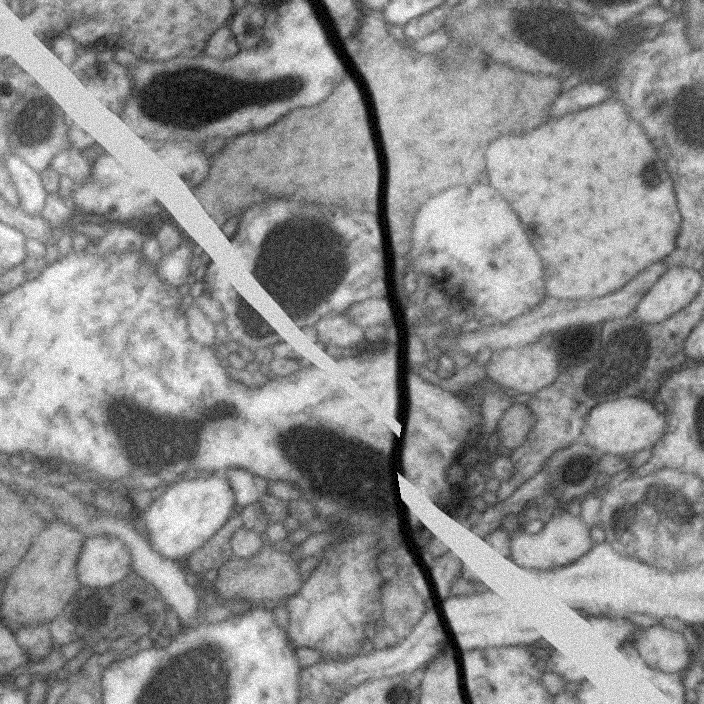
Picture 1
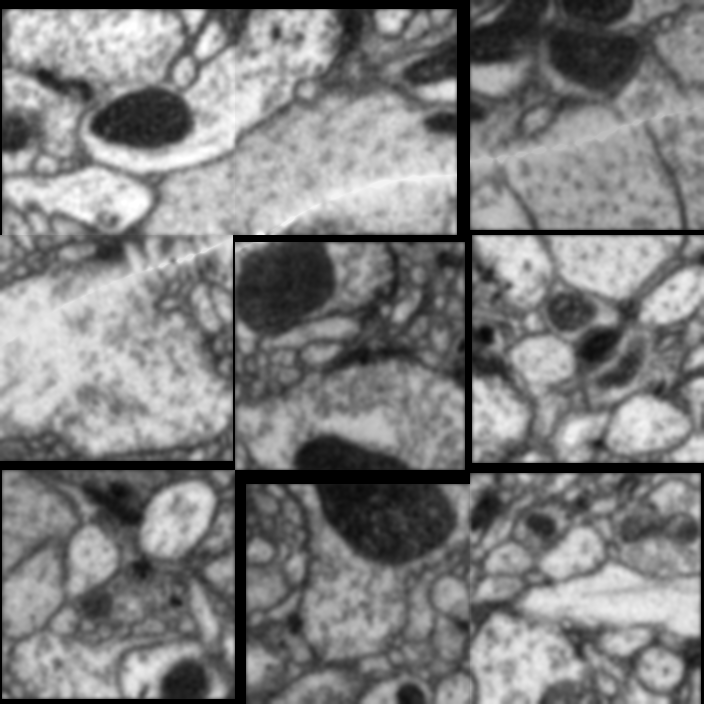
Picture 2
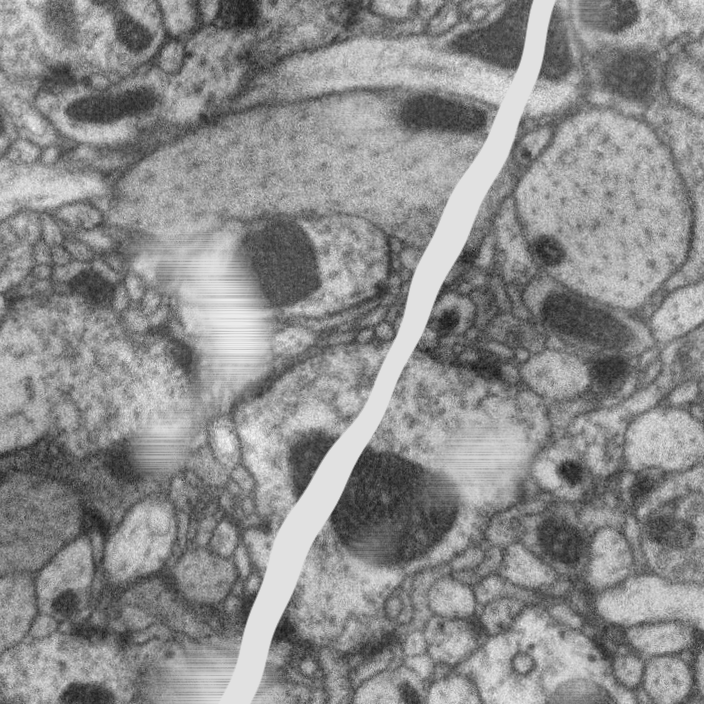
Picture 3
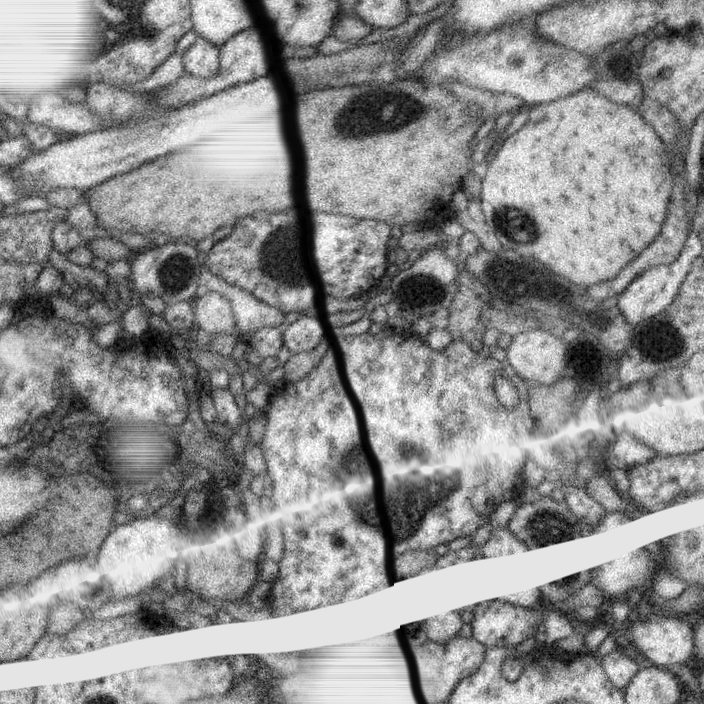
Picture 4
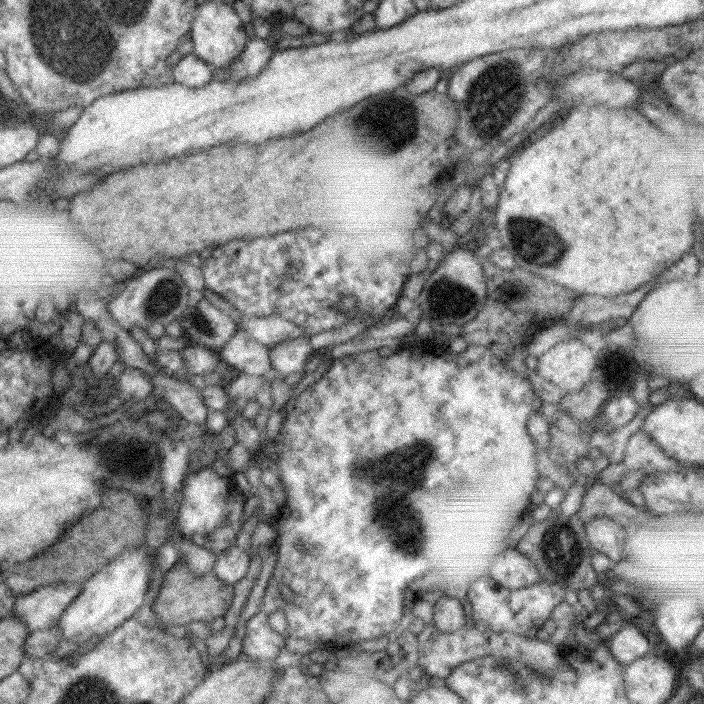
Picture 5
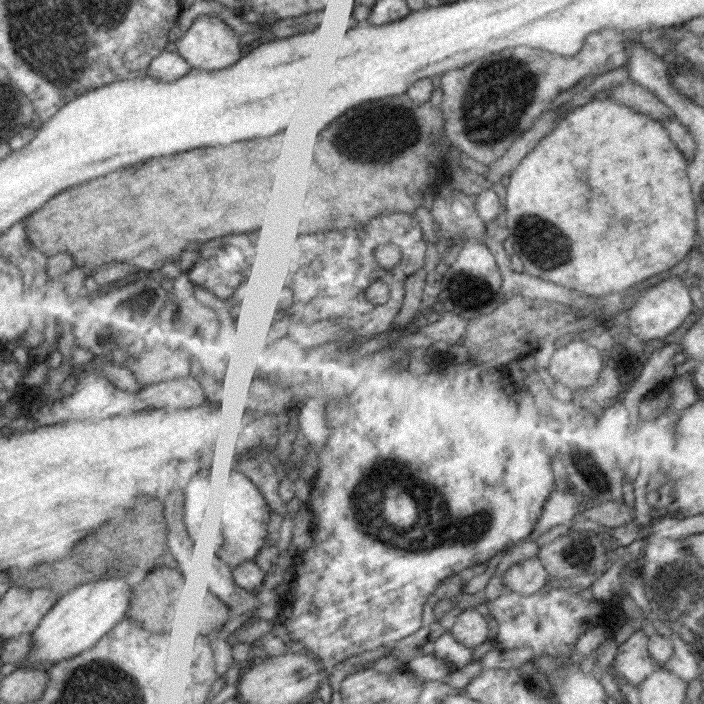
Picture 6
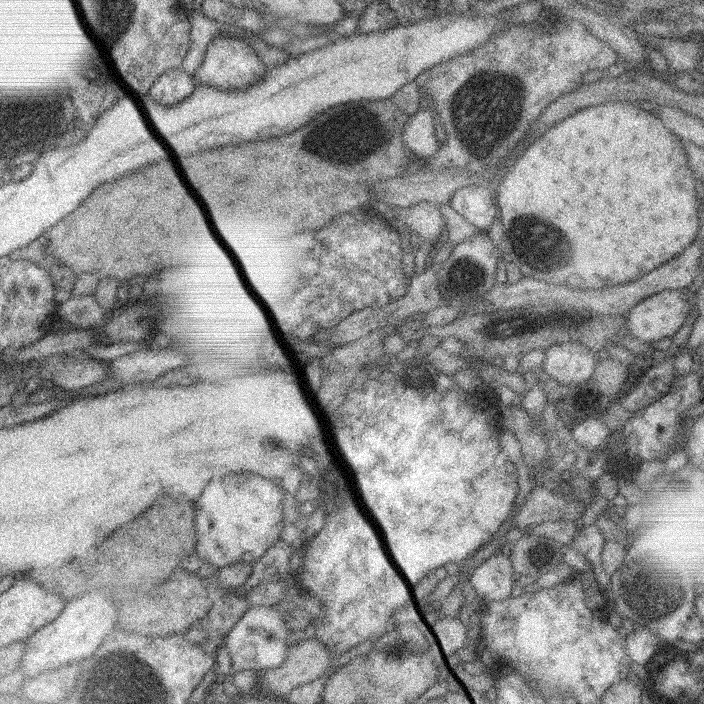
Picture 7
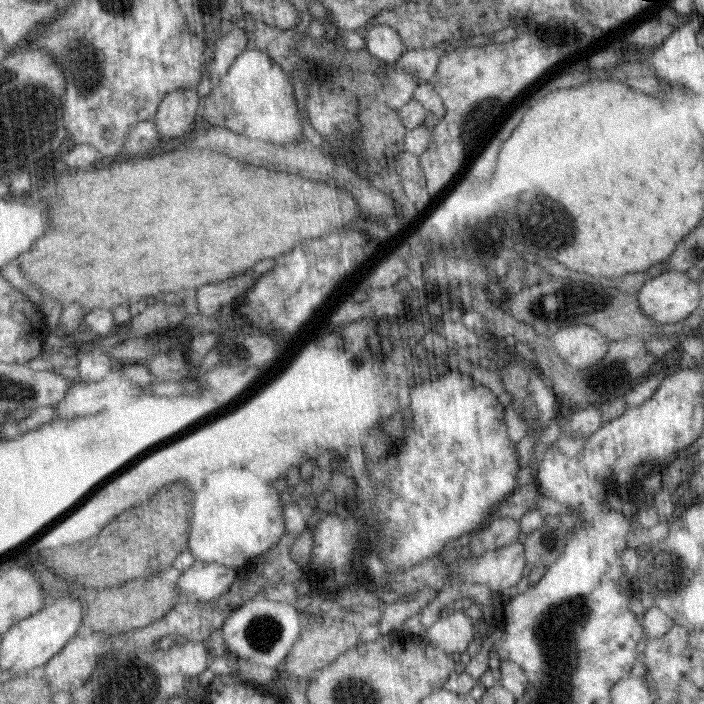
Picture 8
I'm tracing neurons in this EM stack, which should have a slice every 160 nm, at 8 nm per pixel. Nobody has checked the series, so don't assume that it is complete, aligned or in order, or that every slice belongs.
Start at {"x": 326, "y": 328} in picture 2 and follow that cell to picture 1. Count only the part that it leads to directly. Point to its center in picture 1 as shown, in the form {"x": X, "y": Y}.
{"x": 372, "y": 311}

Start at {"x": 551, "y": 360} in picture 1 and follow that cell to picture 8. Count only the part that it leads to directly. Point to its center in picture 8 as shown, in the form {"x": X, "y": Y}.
{"x": 581, "y": 347}

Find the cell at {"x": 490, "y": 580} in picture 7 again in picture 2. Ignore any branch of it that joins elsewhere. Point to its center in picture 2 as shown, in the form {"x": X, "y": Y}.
{"x": 507, "y": 558}

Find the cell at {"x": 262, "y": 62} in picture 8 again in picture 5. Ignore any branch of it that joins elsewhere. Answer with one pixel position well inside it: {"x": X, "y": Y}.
{"x": 218, "y": 37}

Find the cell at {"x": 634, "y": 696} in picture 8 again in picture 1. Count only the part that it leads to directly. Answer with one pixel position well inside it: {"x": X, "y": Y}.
{"x": 663, "y": 649}

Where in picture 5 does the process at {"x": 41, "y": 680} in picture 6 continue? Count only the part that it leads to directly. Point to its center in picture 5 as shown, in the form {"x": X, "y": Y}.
{"x": 12, "y": 691}

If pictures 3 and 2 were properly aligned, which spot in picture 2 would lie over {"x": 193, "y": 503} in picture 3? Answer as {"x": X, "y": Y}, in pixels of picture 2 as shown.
{"x": 215, "y": 502}

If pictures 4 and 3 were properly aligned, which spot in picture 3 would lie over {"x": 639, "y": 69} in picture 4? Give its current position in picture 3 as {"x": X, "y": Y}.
{"x": 667, "y": 89}

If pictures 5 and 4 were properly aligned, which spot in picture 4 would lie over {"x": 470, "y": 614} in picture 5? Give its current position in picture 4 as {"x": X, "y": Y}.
{"x": 470, "y": 636}

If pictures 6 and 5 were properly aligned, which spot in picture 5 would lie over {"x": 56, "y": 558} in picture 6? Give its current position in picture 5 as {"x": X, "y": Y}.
{"x": 58, "y": 558}

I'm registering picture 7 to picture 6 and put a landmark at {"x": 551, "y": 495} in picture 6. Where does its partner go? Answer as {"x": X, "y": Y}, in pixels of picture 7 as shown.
{"x": 521, "y": 496}

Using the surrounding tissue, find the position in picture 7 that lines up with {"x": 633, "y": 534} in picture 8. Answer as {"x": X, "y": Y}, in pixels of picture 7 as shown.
{"x": 621, "y": 547}

